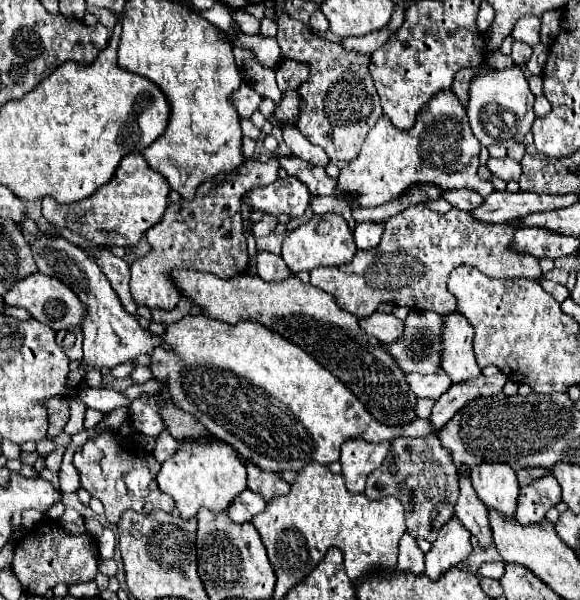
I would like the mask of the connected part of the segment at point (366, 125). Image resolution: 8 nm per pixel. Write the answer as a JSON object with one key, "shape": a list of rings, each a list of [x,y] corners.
{"shape":[[[285,13],[279,17],[277,25],[279,31],[275,39],[281,47],[281,57],[309,65],[309,79],[299,87],[301,105],[297,129],[313,145],[323,147],[329,159],[349,163],[357,157],[367,133],[383,115],[373,79],[369,75],[371,55],[345,51],[341,43],[327,41],[321,35],[311,33],[307,25]]]}

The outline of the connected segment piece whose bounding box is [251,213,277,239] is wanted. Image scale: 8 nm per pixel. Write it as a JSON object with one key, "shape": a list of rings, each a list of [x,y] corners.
{"shape":[[[263,215],[261,217],[261,221],[257,221],[255,225],[253,225],[253,235],[259,239],[259,237],[265,237],[265,235],[269,235],[269,233],[273,233],[273,229],[275,229],[275,225],[277,225],[277,217],[275,215]]]}

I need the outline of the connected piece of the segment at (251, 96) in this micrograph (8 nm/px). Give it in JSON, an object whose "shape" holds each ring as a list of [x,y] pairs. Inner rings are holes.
{"shape":[[[243,83],[243,85],[241,85],[241,89],[233,93],[233,97],[231,97],[231,99],[233,99],[235,107],[237,107],[239,117],[249,119],[249,117],[253,115],[253,111],[259,107],[261,95],[259,95],[259,93],[257,93],[257,91],[255,91],[251,85]]]}

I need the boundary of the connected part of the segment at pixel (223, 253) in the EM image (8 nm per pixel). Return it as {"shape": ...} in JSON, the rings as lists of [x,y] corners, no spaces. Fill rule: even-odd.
{"shape":[[[245,161],[237,171],[231,173],[223,173],[219,175],[215,181],[205,181],[199,189],[195,199],[183,199],[175,205],[169,205],[163,219],[153,225],[145,235],[147,241],[151,243],[151,251],[135,261],[131,265],[131,295],[135,299],[137,305],[145,305],[149,309],[175,309],[179,297],[179,291],[169,283],[171,279],[167,277],[167,273],[171,269],[193,269],[193,271],[205,271],[205,273],[215,273],[223,279],[235,277],[239,273],[247,271],[247,241],[243,235],[243,217],[241,217],[241,197],[245,195],[245,191],[249,191],[253,187],[253,165],[261,163],[261,161]]]}

